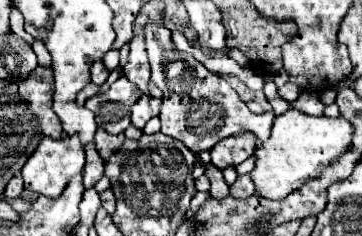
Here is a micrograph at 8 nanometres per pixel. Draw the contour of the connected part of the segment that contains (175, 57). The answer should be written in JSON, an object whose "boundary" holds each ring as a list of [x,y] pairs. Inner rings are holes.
{"boundary":[[[147,24],[145,33],[151,36],[152,46],[148,46],[148,56],[150,56],[150,66],[152,66],[152,80],[160,90],[164,92],[162,96],[162,108],[160,108],[160,120],[162,120],[162,132],[184,142],[192,152],[202,152],[210,150],[218,140],[226,136],[234,136],[240,132],[254,132],[258,140],[268,140],[270,130],[274,124],[274,112],[262,112],[254,114],[246,108],[246,104],[238,98],[238,94],[230,88],[230,84],[210,72],[204,64],[200,64],[196,58],[188,56],[184,60],[182,52],[173,50],[175,45],[172,40],[172,33],[169,29],[153,24]],[[157,44],[162,49],[158,50]]]}

